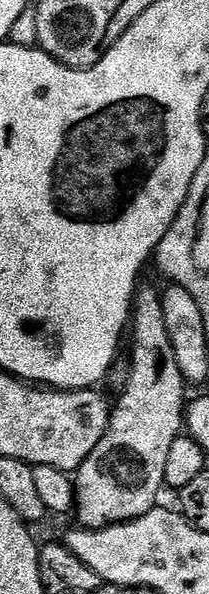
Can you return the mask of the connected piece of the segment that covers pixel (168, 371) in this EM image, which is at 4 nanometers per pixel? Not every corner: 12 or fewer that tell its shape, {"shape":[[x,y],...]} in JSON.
{"shape":[[143,282],[130,376],[74,480],[95,531],[154,510],[188,384]]}

